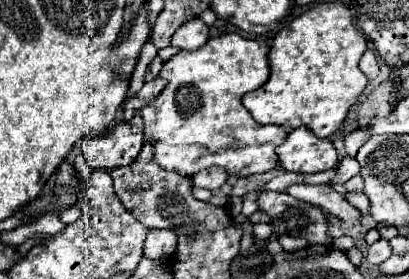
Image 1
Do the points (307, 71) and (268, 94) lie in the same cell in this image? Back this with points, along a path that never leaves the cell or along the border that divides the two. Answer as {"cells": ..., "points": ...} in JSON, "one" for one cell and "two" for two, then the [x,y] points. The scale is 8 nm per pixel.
{"cells":"one","points":[[276,100]]}

